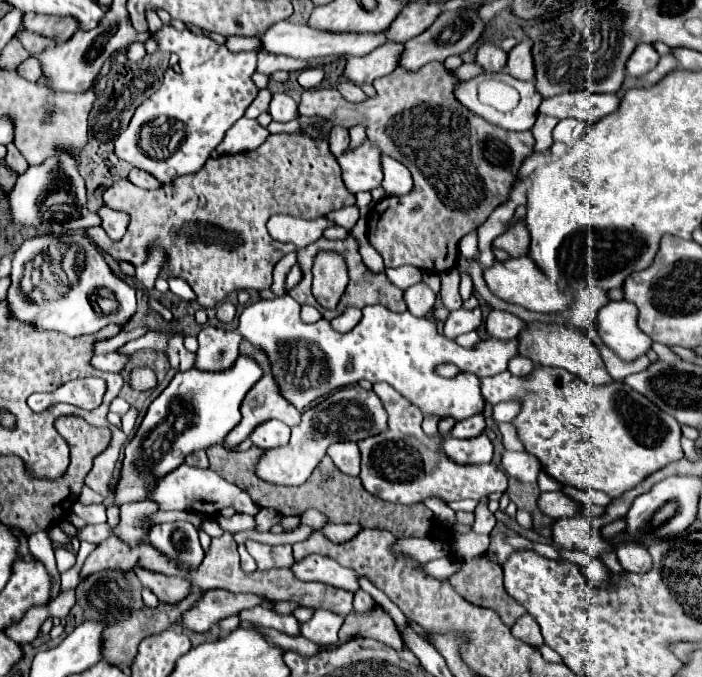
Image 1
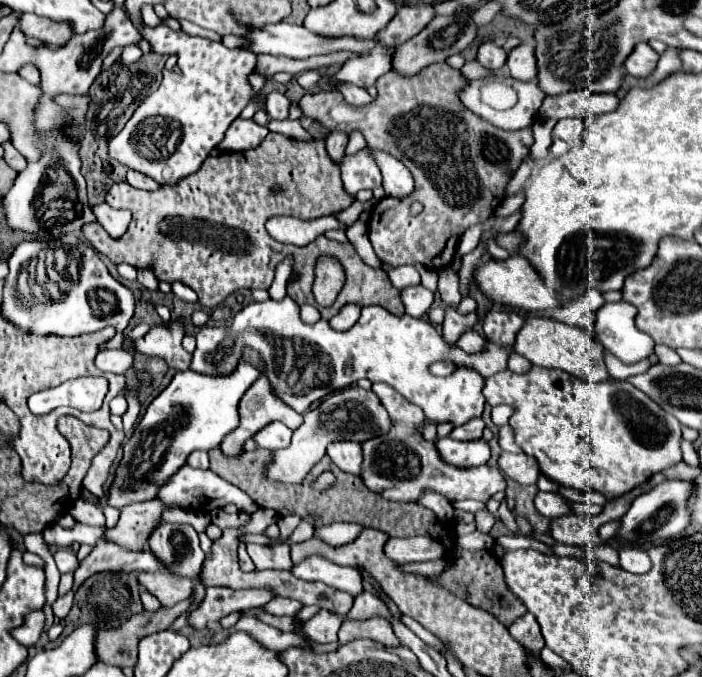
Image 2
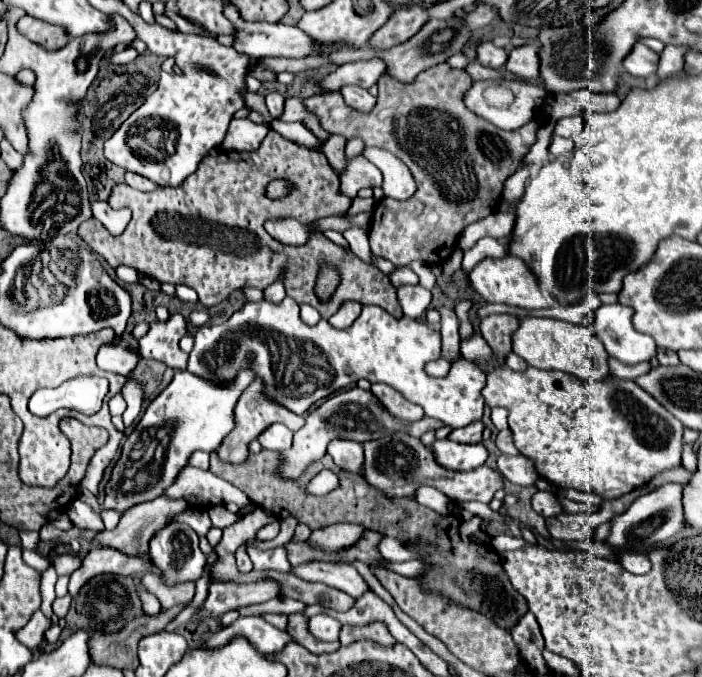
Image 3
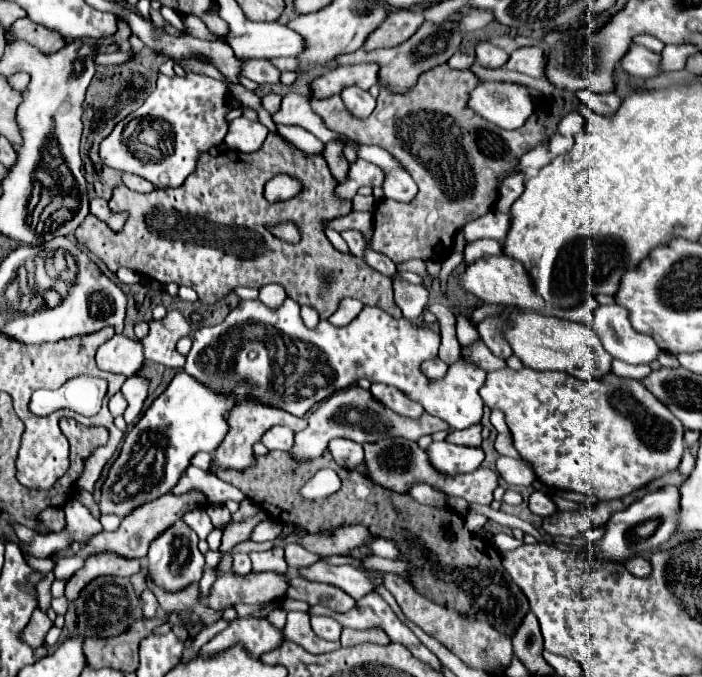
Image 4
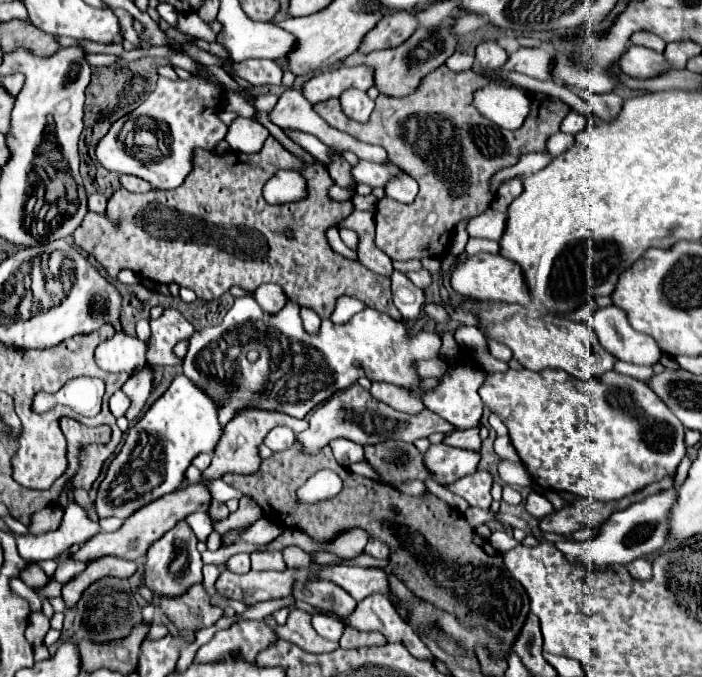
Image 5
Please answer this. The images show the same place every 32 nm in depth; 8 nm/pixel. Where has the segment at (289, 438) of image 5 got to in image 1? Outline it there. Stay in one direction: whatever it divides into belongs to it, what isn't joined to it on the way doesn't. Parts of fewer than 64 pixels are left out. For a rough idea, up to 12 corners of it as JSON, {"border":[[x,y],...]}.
{"border":[[266,420],[248,438],[264,450],[285,446],[290,427]]}

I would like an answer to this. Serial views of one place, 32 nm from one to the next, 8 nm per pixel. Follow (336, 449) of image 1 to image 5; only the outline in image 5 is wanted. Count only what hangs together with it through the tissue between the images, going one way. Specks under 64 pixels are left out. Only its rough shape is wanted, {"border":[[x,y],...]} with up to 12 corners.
{"border":[[344,438],[332,440],[336,462],[344,468],[362,462],[360,444]]}

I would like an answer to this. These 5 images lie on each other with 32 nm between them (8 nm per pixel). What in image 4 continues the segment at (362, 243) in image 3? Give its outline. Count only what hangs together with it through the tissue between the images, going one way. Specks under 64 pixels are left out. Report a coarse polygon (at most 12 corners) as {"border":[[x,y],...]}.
{"border":[[358,230],[342,232],[354,256],[364,258],[366,238]]}

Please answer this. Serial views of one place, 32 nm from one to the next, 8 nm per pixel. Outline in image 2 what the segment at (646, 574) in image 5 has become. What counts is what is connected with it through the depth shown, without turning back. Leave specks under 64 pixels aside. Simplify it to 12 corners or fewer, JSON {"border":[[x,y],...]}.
{"border":[[620,548],[620,566],[632,574],[652,568],[646,550]]}

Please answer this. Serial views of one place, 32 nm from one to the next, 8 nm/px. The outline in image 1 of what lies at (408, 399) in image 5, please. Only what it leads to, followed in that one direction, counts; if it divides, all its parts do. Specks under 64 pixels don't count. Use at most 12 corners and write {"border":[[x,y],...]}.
{"border":[[388,384],[382,434],[358,442],[360,480],[386,502],[482,500],[496,464],[456,464],[420,408]]}

